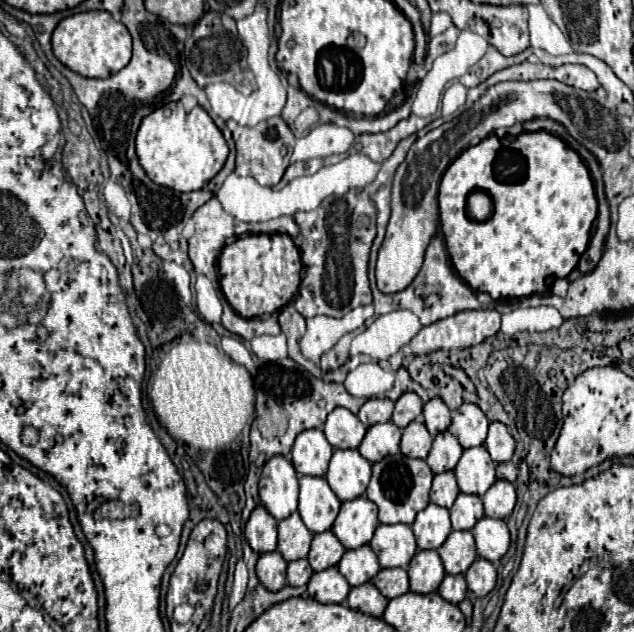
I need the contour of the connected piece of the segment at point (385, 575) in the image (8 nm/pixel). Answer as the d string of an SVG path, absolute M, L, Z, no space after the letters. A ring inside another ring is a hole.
M382 568L372 582L388 600L406 594L410 590L408 574L404 568Z

